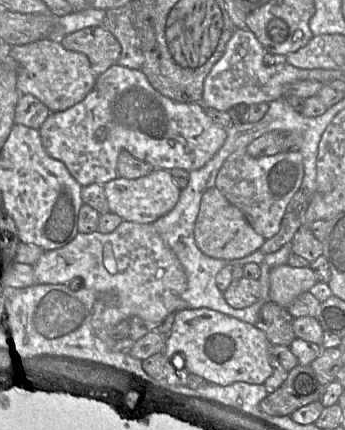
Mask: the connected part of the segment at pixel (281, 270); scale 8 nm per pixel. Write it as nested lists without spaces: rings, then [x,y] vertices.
[[[275,266],[269,273],[269,299],[287,309],[302,293],[309,292],[318,279],[309,267]]]

